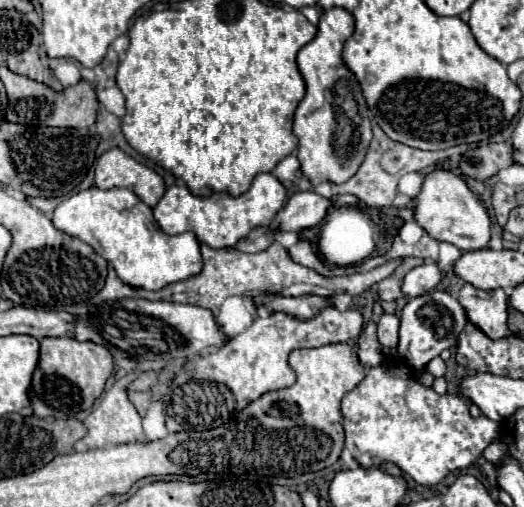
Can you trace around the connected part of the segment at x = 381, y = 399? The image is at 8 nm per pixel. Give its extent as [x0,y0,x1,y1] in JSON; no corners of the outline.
[342,355,498,487]

